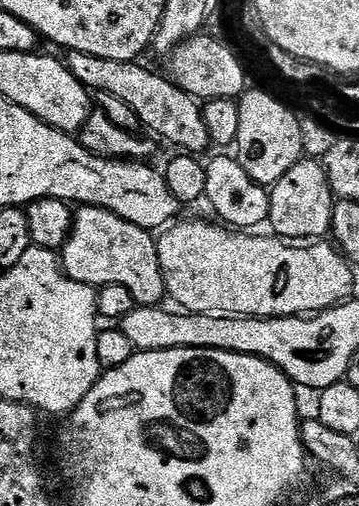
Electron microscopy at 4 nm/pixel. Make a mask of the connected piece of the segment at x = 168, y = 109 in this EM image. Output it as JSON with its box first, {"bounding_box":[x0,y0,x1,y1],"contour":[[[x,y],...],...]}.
{"bounding_box":[64,50,212,156],"contour":[[[75,50],[65,55],[64,61],[72,76],[76,76],[76,80],[80,80],[80,84],[84,84],[87,90],[95,95],[108,92],[116,96],[116,100],[124,100],[124,104],[128,104],[128,108],[136,112],[139,123],[143,127],[147,126],[155,139],[163,138],[164,141],[179,146],[179,151],[195,156],[201,155],[201,150],[211,149],[212,143],[208,128],[204,125],[199,99],[180,89],[165,73],[157,74],[156,71],[141,66],[143,63],[138,60],[104,60],[104,56],[88,56]]]}

